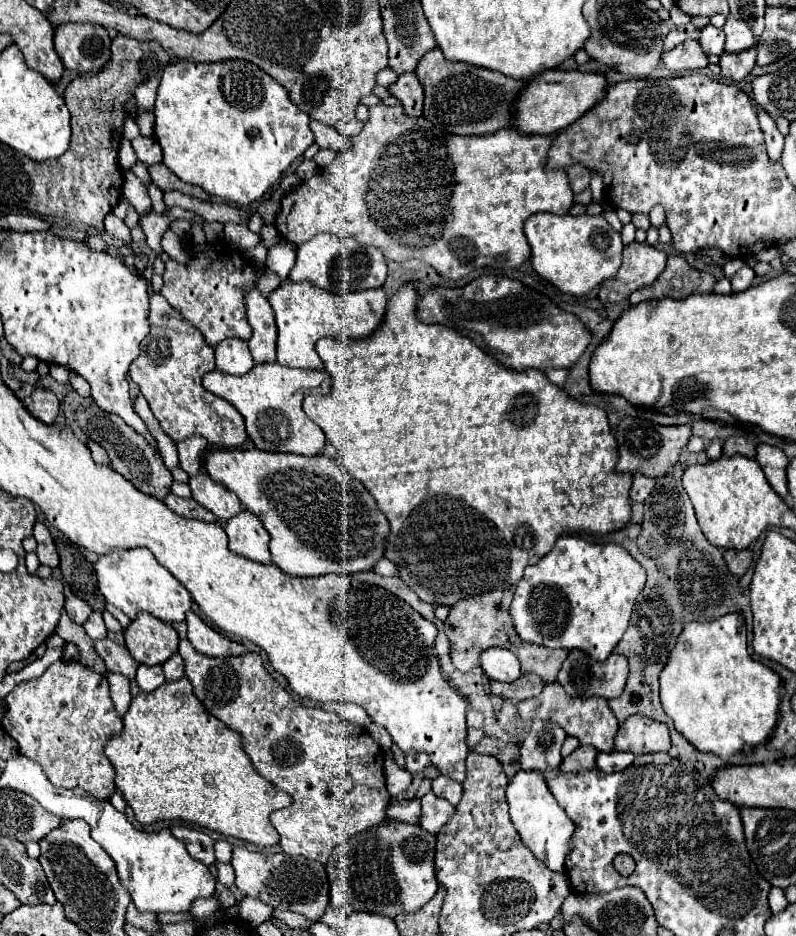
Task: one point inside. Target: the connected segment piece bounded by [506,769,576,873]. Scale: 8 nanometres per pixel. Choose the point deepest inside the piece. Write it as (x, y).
(542, 824)

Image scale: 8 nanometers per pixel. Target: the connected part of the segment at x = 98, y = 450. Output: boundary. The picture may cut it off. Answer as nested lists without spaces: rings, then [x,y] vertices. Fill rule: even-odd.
[[[88,439],[88,441],[86,441],[86,445],[88,445],[88,449],[92,451],[92,457],[94,457],[94,461],[96,461],[96,463],[100,463],[100,465],[110,465],[106,451],[104,451],[98,443],[94,443],[94,439]]]

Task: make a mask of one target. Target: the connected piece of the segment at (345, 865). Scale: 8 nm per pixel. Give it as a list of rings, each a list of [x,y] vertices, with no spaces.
[[[378,825],[376,831],[354,835],[348,843],[336,847],[326,863],[330,879],[330,905],[348,903],[354,911],[396,917],[398,913],[416,913],[438,891],[434,875],[434,835],[418,825]]]

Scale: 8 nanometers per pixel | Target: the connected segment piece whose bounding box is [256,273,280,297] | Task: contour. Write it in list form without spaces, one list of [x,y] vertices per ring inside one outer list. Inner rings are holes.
[[[270,273],[270,275],[264,275],[264,279],[262,279],[256,287],[258,287],[258,291],[260,291],[264,297],[268,297],[268,295],[278,287],[278,283],[280,283],[280,279]]]

